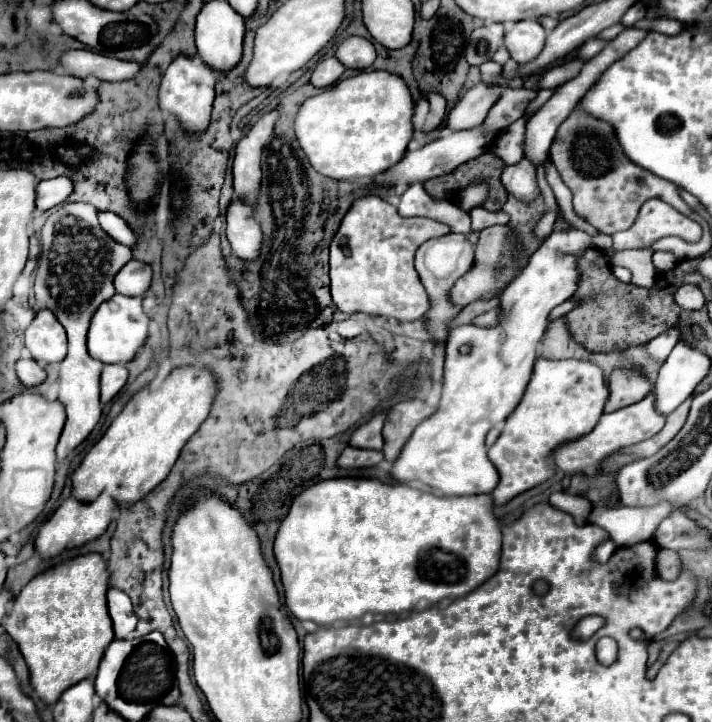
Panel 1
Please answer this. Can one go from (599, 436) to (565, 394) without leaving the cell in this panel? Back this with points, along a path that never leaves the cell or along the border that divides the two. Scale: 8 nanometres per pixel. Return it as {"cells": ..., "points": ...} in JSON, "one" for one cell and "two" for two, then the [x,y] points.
{"cells":"two","points":[[556,469],[550,463],[553,450],[558,445],[565,444],[566,441],[573,441],[575,438],[590,433],[605,412]]}

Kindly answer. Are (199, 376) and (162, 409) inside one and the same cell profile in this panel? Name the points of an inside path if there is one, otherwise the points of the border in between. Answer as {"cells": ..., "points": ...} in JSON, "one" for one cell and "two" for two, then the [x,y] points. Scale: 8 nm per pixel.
{"cells":"one","points":[[185,397]]}

